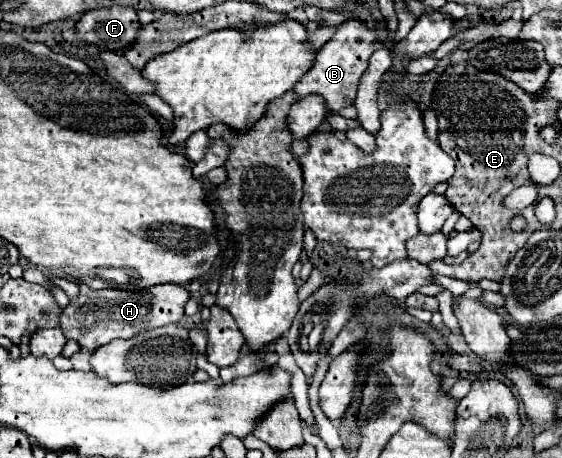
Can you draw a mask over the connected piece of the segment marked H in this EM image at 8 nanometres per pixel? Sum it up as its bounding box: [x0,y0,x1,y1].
[60,283,190,353]

